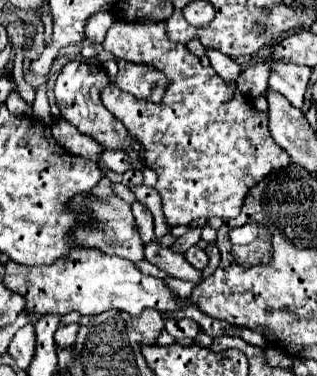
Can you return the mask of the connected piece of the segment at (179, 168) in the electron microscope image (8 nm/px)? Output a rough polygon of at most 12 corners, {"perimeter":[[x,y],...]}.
{"perimeter":[[163,23],[103,49],[169,79],[159,105],[105,87],[143,145],[167,225],[235,219],[291,163],[267,113]]}

